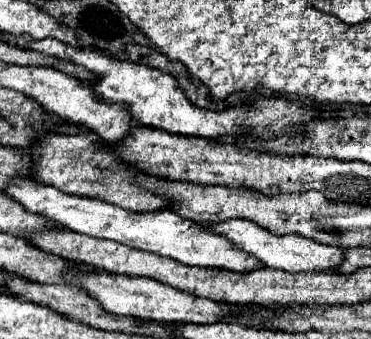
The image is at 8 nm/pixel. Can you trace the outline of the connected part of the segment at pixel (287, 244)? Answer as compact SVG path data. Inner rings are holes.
M229 219L229 221L221 221L221 223L203 223L201 227L205 231L211 231L215 235L225 237L229 243L233 243L241 251L257 257L267 267L283 269L289 273L327 271L327 269L337 267L341 263L341 255L343 255L343 251L339 247L331 247L331 245L311 241L311 239L303 239L301 235L273 235L271 231L259 227L257 223L245 221L245 219Z

